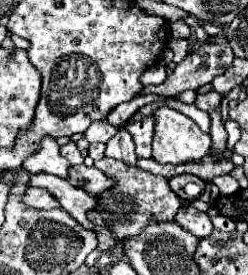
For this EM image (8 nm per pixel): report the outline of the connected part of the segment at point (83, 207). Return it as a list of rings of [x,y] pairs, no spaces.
[[[35,174],[35,176],[31,176],[31,186],[49,190],[61,202],[61,208],[67,210],[81,226],[95,230],[95,224],[87,218],[87,212],[97,206],[97,196],[95,194],[89,194],[81,188],[75,188],[67,180],[61,180],[53,174]]]

